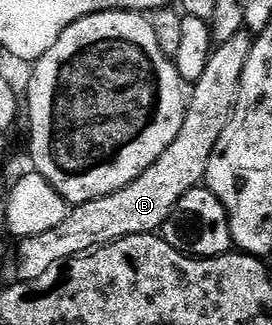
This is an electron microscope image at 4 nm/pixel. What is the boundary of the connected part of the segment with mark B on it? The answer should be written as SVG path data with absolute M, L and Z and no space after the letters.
M246 30L235 33L231 41L216 44L207 61L207 69L203 69L203 77L192 84L191 98L185 104L185 120L183 129L179 129L179 137L171 141L168 149L138 179L123 189L86 203L78 203L60 225L55 225L55 229L47 229L47 233L20 240L16 244L16 278L35 281L35 277L47 273L51 265L75 255L84 255L123 237L160 232L161 226L167 217L171 217L175 205L179 205L185 194L204 184L211 153L215 153L215 145L219 145L219 137L223 137L223 129L227 129L237 107L243 65L247 65L252 48L253 39Z

